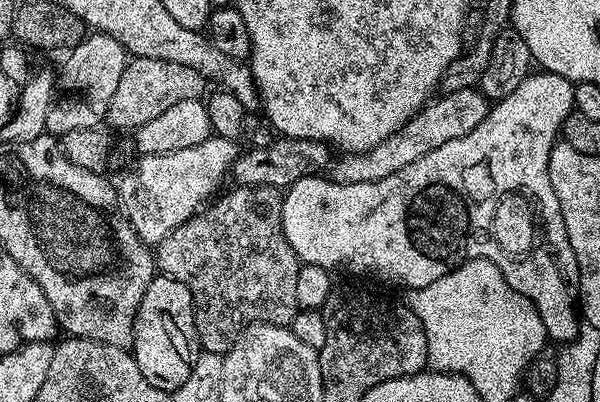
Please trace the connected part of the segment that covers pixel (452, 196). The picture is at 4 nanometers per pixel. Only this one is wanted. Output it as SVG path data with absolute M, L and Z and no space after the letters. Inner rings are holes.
M543 69L529 73L506 97L495 100L488 108L488 115L466 137L454 137L454 141L446 141L446 145L438 145L438 149L430 149L426 157L418 157L418 161L410 161L406 169L398 169L398 173L390 173L390 177L382 177L382 181L373 183L333 183L331 178L317 173L307 175L291 183L282 195L282 229L286 241L294 249L296 258L301 264L313 263L319 267L335 269L345 267L348 271L357 271L360 275L373 275L376 279L385 279L396 287L415 289L425 287L442 277L446 277L455 267L467 259L485 259L494 265L506 277L506 285L522 297L526 297L538 309L538 317L542 317L542 325L546 325L549 340L556 345L563 345L579 333L582 326L581 316L578 314L578 300L580 298L580 274L578 261L574 257L574 249L570 249L570 237L566 237L566 221L562 221L562 205L558 205L558 196L550 185L550 153L552 146L562 135L562 128L566 117L574 110L574 84L572 80L555 75Z

